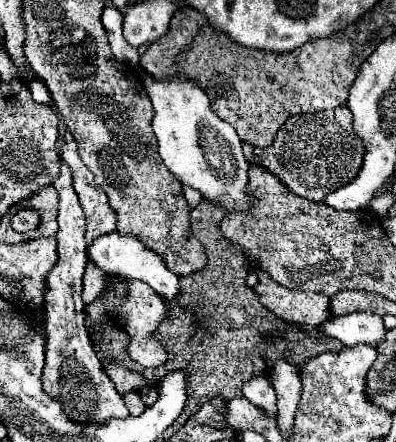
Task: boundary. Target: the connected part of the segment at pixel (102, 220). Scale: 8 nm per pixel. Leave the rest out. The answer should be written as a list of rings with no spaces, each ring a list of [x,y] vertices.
[[[71,133],[65,135],[65,145],[61,151],[63,161],[73,169],[73,187],[79,195],[79,203],[87,215],[87,233],[85,241],[91,245],[97,237],[113,233],[117,229],[117,215],[107,203],[107,195],[101,187],[95,185],[93,173],[85,167],[77,153],[77,143]]]

